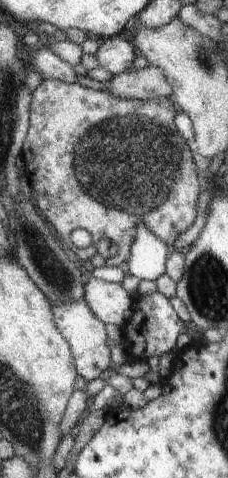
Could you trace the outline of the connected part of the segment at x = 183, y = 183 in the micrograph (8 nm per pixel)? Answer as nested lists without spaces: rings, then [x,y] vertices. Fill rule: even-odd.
[[[45,79],[32,92],[29,130],[21,154],[32,188],[32,201],[79,263],[98,261],[97,243],[103,238],[115,242],[119,248],[115,257],[103,262],[105,266],[118,267],[127,262],[140,224],[173,251],[173,242],[197,218],[196,206],[203,190],[199,169],[193,162],[187,141],[174,125],[174,116],[175,108],[169,97],[120,99],[107,91],[96,91],[58,79]],[[76,228],[85,228],[91,234],[90,247],[82,249],[73,244],[69,236]]]

